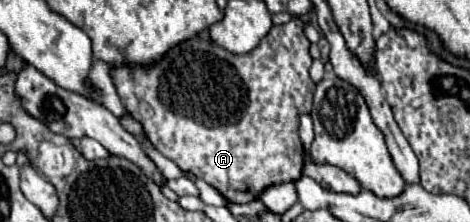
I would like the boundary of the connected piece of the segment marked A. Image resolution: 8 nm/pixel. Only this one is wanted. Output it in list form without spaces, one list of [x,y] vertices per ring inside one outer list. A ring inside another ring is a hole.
[[[292,18],[288,24],[282,26],[274,26],[270,30],[270,34],[258,44],[258,48],[254,48],[250,54],[230,54],[228,50],[216,46],[208,36],[196,36],[192,40],[186,40],[178,46],[174,46],[166,58],[162,58],[156,66],[152,68],[140,68],[140,66],[120,66],[120,68],[112,68],[112,80],[118,88],[118,96],[122,100],[122,104],[128,108],[128,112],[142,122],[148,140],[154,144],[154,148],[164,154],[166,158],[170,158],[176,166],[180,166],[186,172],[192,172],[194,176],[206,180],[210,186],[214,186],[226,200],[230,202],[238,202],[238,204],[246,204],[252,202],[256,198],[260,198],[260,194],[274,184],[282,184],[282,182],[296,182],[302,176],[302,168],[304,168],[304,148],[302,142],[298,138],[298,128],[300,128],[300,120],[298,116],[302,112],[310,112],[312,110],[312,94],[314,94],[314,82],[308,74],[308,68],[312,64],[312,56],[308,52],[310,42],[306,40],[304,32],[302,32],[302,20],[300,18]]]

